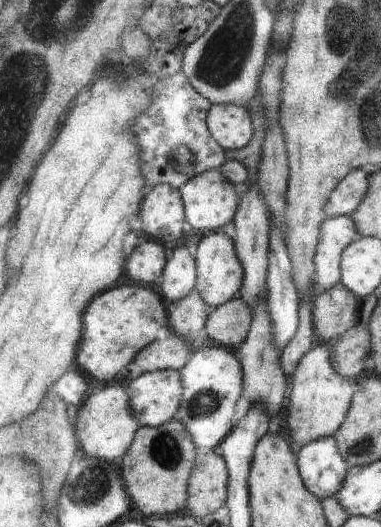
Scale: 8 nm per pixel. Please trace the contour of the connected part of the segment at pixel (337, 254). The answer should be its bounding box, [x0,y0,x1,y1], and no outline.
[316,216,364,290]

